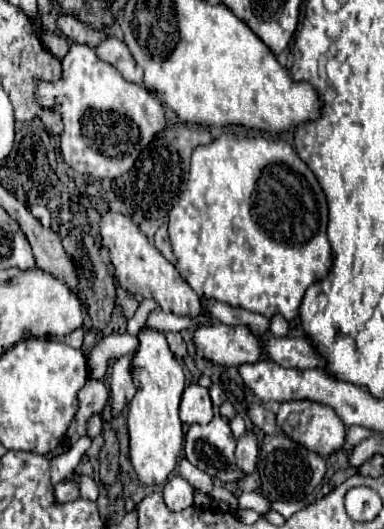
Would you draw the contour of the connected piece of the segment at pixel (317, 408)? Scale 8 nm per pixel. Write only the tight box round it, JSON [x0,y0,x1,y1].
[276,400,346,456]

